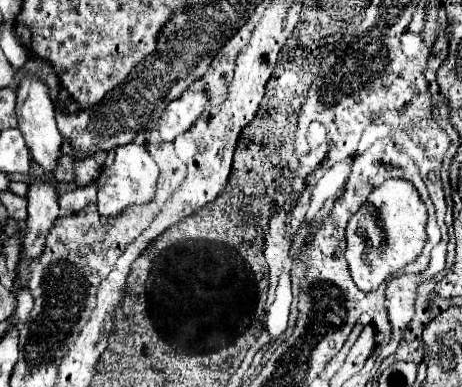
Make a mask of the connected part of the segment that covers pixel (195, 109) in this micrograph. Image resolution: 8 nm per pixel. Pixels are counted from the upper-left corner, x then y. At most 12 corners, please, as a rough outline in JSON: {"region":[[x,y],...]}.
{"region":[[188,89],[158,121],[162,141],[188,131],[210,99]]}

